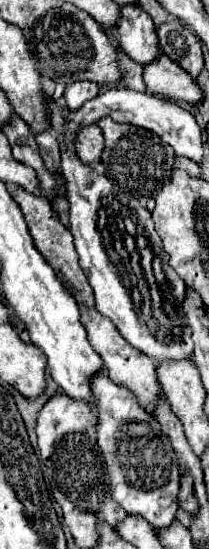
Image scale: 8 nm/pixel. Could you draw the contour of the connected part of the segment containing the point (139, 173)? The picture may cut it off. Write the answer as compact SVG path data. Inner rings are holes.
M101 117L97 121L105 135L105 149L103 149L103 165L107 179L123 193L131 193L139 201L153 199L155 193L163 189L167 181L171 181L173 165L175 165L175 151L171 145L163 143L159 135L151 133L149 129L139 129L135 125L121 125L115 123L111 117Z

